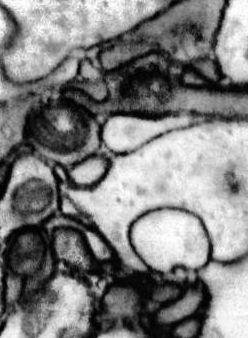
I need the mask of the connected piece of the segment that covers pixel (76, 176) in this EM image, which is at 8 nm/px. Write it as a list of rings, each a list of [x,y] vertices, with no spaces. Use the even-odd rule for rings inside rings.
[[[93,155],[93,157],[73,165],[67,171],[67,175],[75,187],[93,187],[103,177],[105,171],[107,171],[107,159],[103,155]]]

